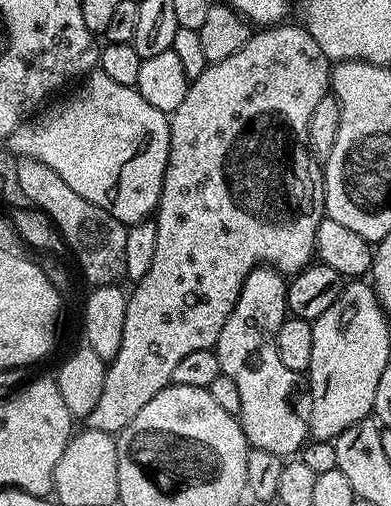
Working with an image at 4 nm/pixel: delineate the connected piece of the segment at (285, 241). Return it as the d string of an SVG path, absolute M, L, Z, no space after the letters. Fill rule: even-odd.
M298 22L290 23L263 27L255 31L250 40L244 42L240 50L236 50L236 54L231 54L229 58L215 64L207 63L204 74L190 81L188 94L184 94L184 102L180 102L180 106L176 106L176 110L169 113L170 149L156 209L156 254L152 254L152 266L148 266L148 274L144 274L144 278L133 285L134 293L129 293L124 314L124 338L120 340L120 350L116 350L114 359L107 363L104 390L100 390L99 401L92 409L92 414L84 417L85 423L91 428L111 434L123 432L128 422L132 422L132 418L136 418L136 414L140 414L140 410L144 410L144 406L148 406L148 402L152 402L152 398L160 394L160 390L168 387L172 370L176 370L177 364L187 354L214 348L220 338L220 330L224 330L224 322L228 322L228 314L232 314L236 306L236 298L244 286L244 278L248 278L253 268L269 266L283 274L297 274L309 267L315 259L316 230L326 216L326 173L319 157L310 150L308 122L312 122L312 110L316 110L320 98L324 98L330 92L332 62L324 54L324 50L316 46L306 27Z

